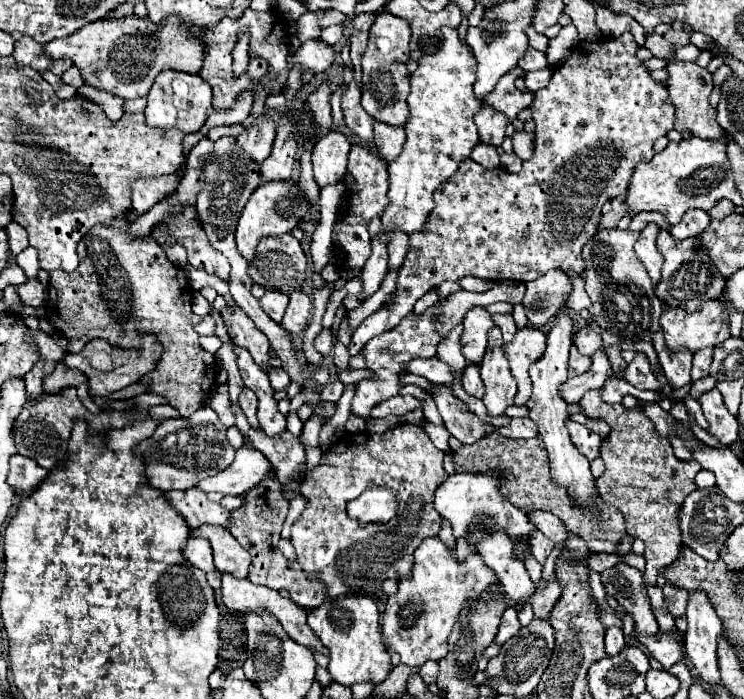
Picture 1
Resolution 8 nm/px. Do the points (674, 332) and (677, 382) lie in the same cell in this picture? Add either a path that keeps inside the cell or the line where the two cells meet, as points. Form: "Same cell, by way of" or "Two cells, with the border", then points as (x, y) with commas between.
Two cells, with the border (660, 330), (663, 330), (664, 344), (668, 347), (669, 353), (676, 354), (685, 352), (692, 354)

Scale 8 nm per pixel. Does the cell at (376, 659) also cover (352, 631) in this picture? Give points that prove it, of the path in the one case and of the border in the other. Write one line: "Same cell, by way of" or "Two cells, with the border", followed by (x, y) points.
Same cell, by way of (368, 642)

